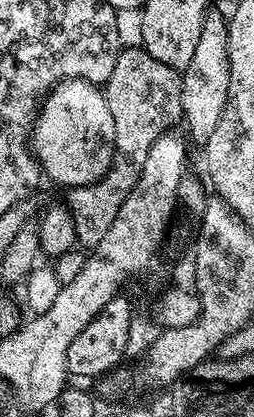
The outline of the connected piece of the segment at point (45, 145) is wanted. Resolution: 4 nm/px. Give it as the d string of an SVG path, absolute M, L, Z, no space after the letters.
M81 79L54 86L34 118L32 152L43 174L65 187L91 185L102 180L114 162L114 124L105 92L91 81Z

